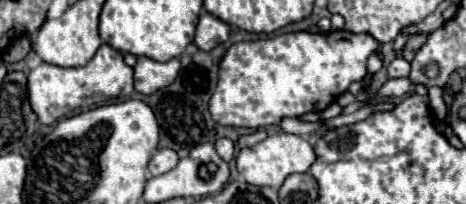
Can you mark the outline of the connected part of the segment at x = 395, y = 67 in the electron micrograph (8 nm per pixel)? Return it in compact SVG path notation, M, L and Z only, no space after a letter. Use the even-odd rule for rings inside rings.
M396 58L388 66L388 74L390 74L390 78L408 78L408 74L410 74L410 62L406 62L404 58Z

